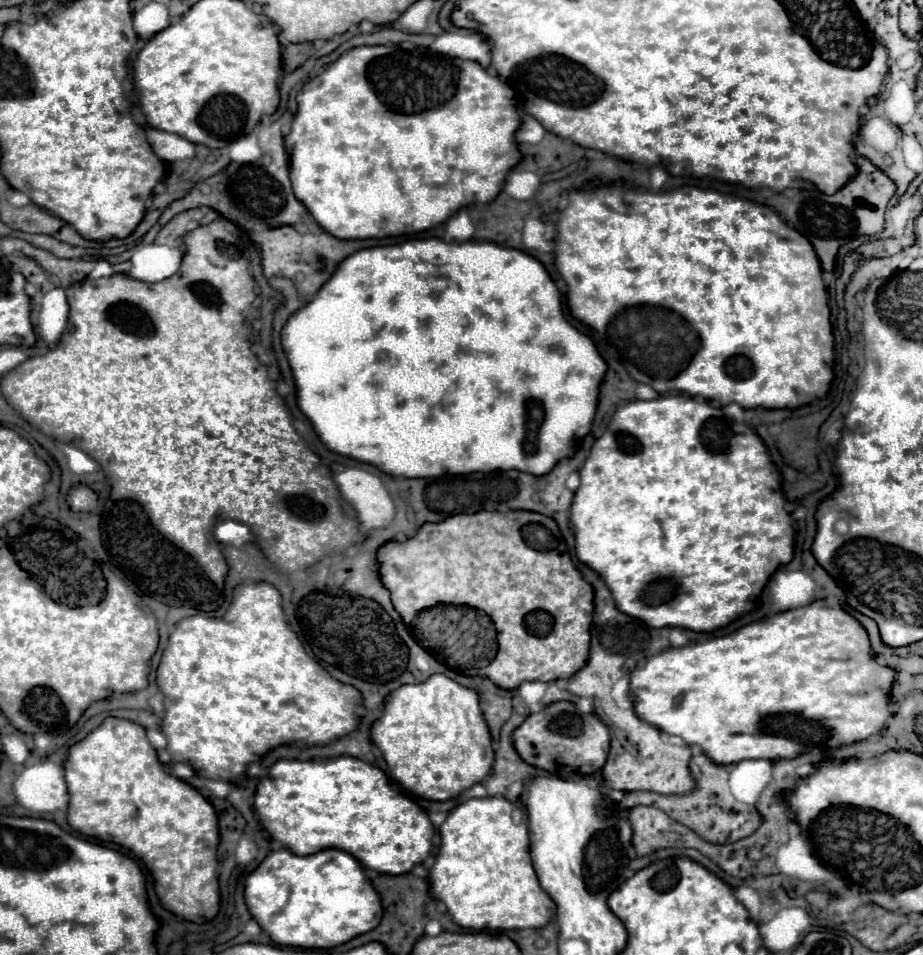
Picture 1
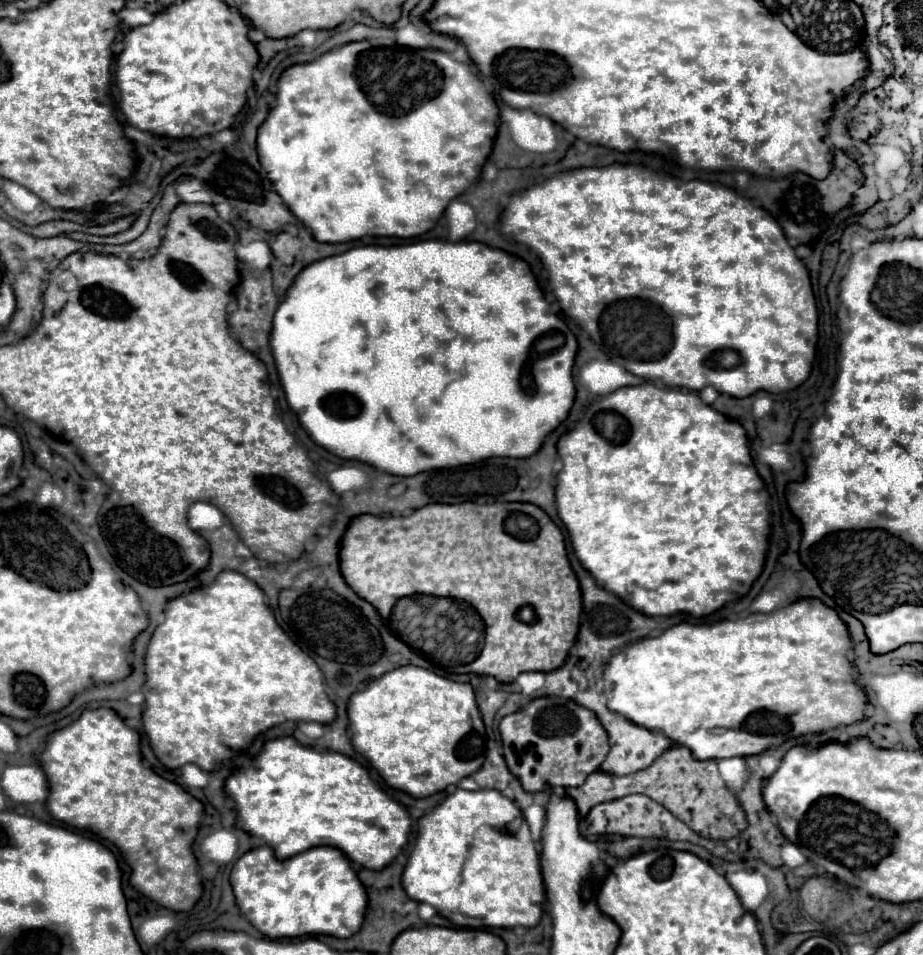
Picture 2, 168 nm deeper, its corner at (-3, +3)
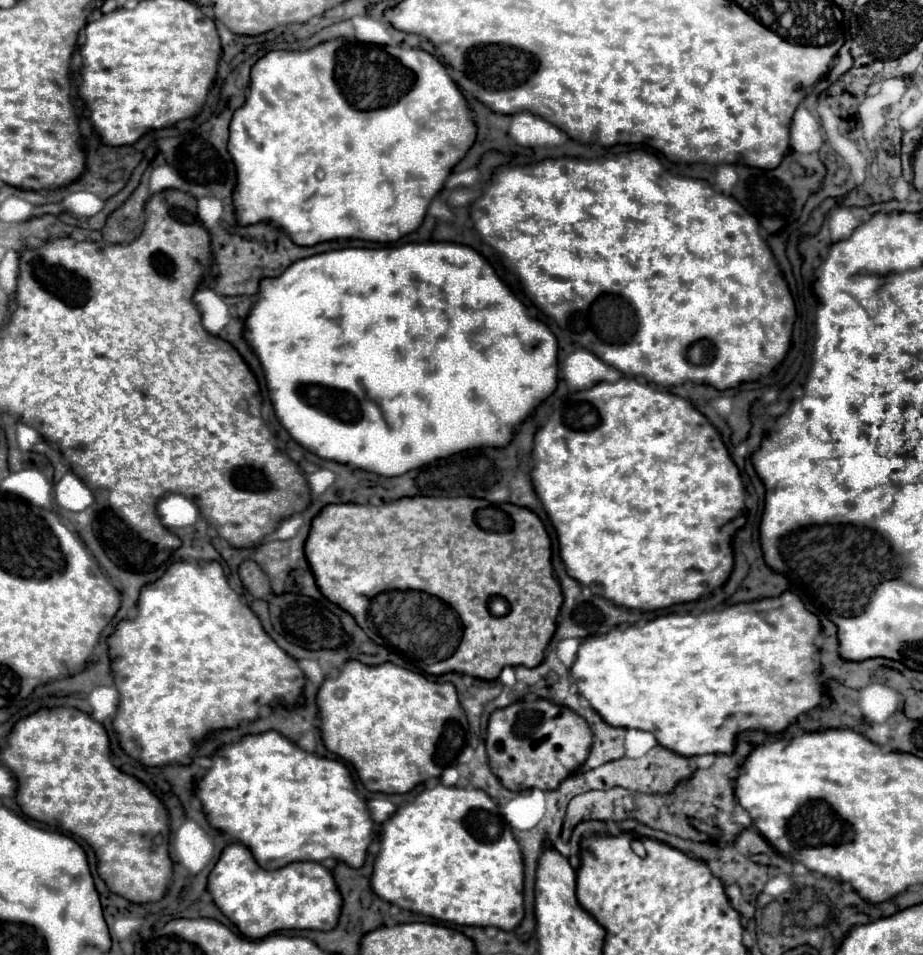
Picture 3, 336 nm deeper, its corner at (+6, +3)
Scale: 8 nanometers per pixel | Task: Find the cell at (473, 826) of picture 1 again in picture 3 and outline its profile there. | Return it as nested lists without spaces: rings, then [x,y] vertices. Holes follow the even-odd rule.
[[[437,784],[419,792],[413,802],[399,806],[379,828],[379,854],[375,858],[369,884],[379,898],[403,910],[425,914],[443,922],[513,930],[523,920],[521,850],[497,804],[479,788]]]

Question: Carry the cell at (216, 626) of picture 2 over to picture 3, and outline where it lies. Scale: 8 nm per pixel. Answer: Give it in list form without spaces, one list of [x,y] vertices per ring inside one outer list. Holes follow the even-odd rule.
[[[185,560],[173,562],[159,580],[149,582],[141,588],[141,594],[137,600],[137,616],[119,620],[115,626],[115,632],[107,638],[107,646],[109,646],[109,662],[111,662],[111,670],[113,670],[115,688],[119,692],[119,706],[117,706],[117,714],[113,718],[113,730],[119,738],[119,746],[123,748],[123,752],[129,754],[131,758],[139,760],[143,766],[161,766],[161,764],[173,764],[173,762],[189,764],[191,750],[207,736],[207,732],[221,730],[221,728],[235,728],[243,720],[257,720],[259,706],[271,704],[275,700],[283,700],[285,704],[301,702],[305,676],[303,676],[301,668],[297,666],[297,660],[293,660],[287,652],[283,652],[267,636],[259,618],[251,612],[249,606],[245,606],[241,602],[241,596],[229,588],[219,562],[203,562],[203,564],[193,564],[193,562],[185,562]]]

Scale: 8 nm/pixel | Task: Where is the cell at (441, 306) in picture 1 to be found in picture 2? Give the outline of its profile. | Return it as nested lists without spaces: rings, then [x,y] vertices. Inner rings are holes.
[[[420,240],[398,246],[360,246],[344,254],[324,258],[304,268],[286,292],[286,298],[274,314],[270,346],[278,374],[282,376],[282,388],[288,404],[312,440],[340,458],[360,460],[396,476],[456,468],[488,458],[528,458],[536,454],[542,448],[544,438],[568,418],[576,396],[572,380],[574,360],[578,354],[576,336],[560,316],[548,312],[548,302],[526,262],[482,242]]]

